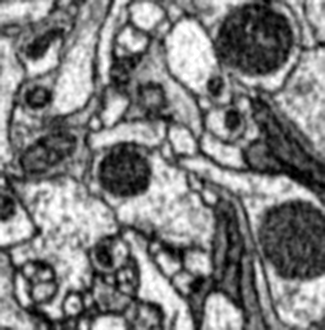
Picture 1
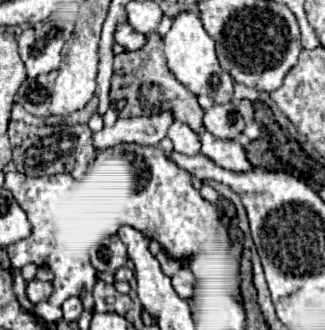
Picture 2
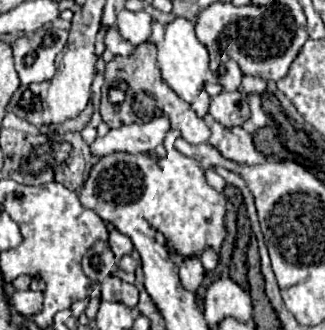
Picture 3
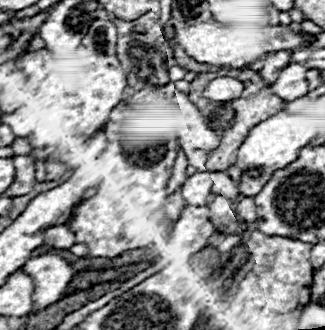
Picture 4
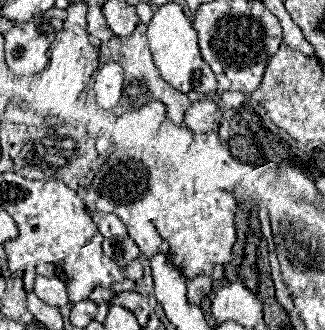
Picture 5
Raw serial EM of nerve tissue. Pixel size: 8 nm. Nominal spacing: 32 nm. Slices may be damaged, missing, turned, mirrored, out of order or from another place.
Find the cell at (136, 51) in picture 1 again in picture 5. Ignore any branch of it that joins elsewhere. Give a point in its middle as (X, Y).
(97, 22)

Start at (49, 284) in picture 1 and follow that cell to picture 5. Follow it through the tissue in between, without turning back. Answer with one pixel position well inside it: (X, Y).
(52, 290)

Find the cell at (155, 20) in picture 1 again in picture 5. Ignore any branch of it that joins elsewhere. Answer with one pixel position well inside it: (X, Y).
(123, 20)

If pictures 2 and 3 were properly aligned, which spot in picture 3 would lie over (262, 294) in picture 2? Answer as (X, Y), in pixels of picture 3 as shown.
(269, 284)

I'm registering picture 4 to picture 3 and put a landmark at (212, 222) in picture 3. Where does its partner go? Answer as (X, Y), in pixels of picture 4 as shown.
(119, 240)

